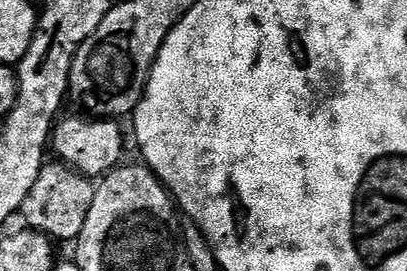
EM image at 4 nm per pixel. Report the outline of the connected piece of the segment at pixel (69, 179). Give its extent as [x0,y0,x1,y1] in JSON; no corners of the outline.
[21,163,96,242]

